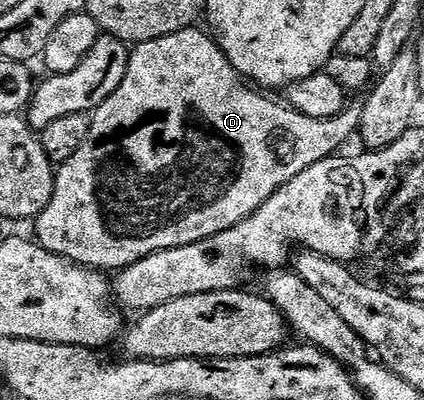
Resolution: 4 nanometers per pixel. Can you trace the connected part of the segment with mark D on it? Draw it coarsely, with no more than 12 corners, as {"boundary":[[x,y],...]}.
{"boundary":[[193,26],[131,49],[34,220],[123,270],[238,226],[359,133]]}

